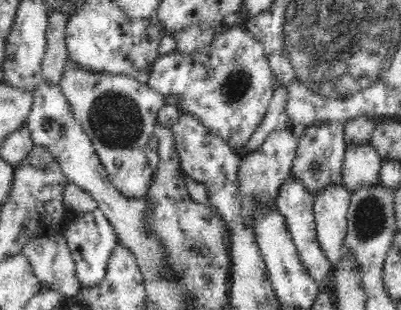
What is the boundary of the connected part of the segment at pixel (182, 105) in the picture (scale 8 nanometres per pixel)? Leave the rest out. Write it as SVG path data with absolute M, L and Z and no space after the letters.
M222 25L212 42L199 51L184 53L176 49L156 57L148 85L176 104L181 112L193 114L210 132L219 136L236 151L250 142L254 132L264 120L276 81L267 55L264 54L264 47L256 36L252 35L247 27Z

